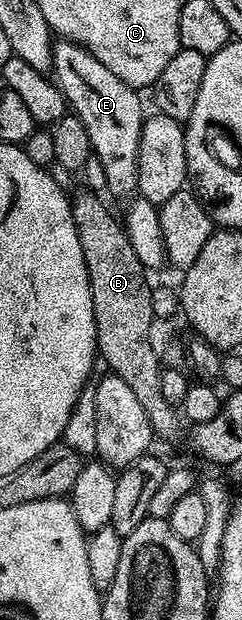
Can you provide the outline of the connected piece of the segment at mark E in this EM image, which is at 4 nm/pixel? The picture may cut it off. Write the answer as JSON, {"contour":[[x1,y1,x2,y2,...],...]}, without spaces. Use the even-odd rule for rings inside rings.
{"contour":[[59,39,54,46,53,79,66,97,67,105,75,112,77,123,88,130,90,150,100,158,107,175,109,194,126,196,138,192,138,151,142,133,142,100,137,91,129,88,108,66,96,62,87,48],[129,192,132,192,129,194]]}

